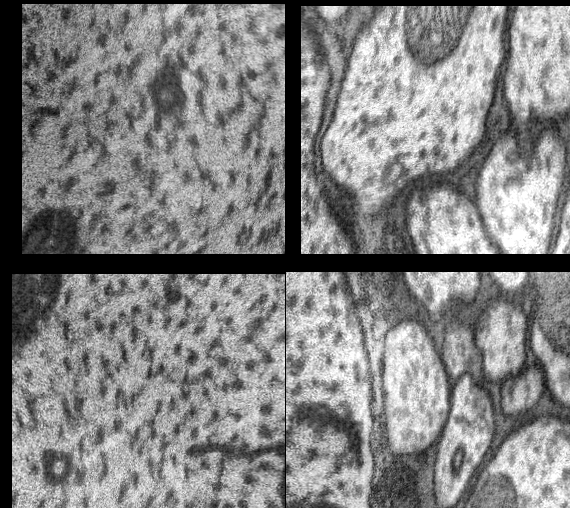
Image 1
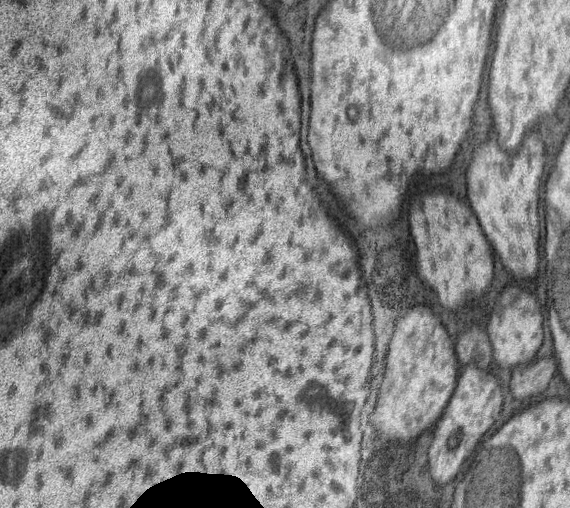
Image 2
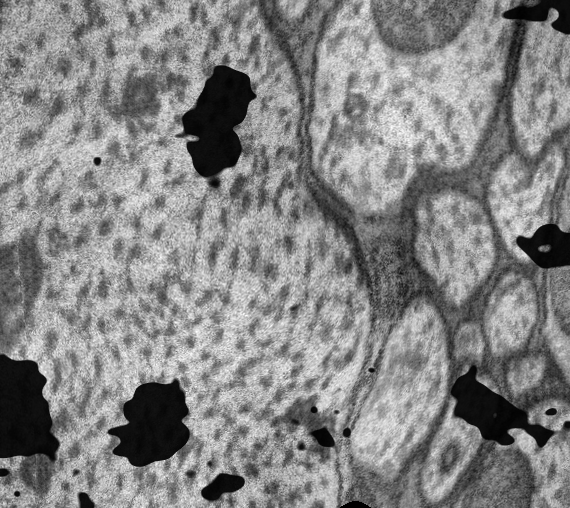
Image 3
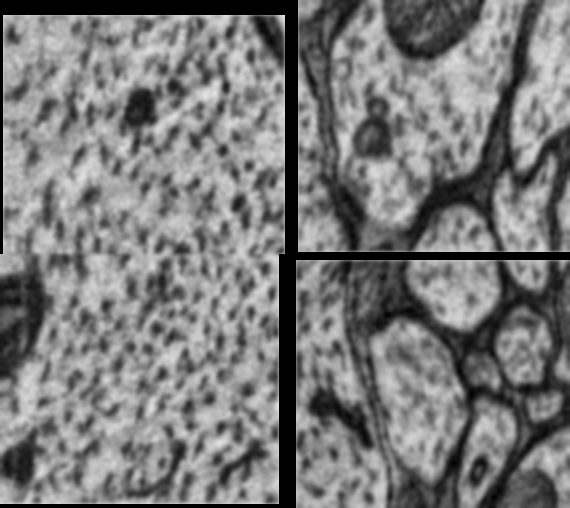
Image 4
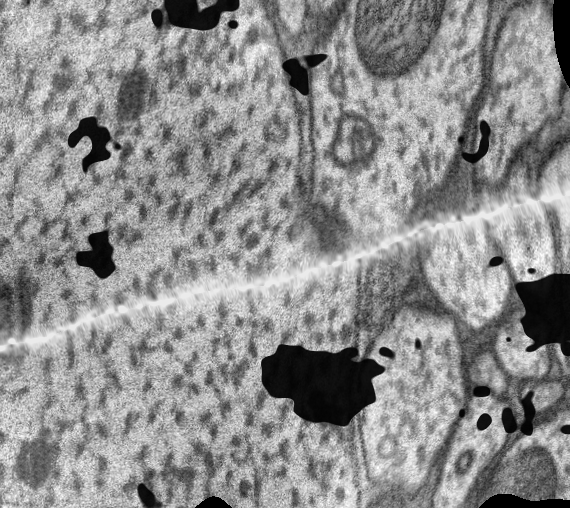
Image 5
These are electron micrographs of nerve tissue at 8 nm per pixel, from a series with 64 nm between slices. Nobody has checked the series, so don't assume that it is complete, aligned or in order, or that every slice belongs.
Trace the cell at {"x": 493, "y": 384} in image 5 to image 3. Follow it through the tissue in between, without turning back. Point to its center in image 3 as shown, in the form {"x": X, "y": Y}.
{"x": 468, "y": 342}

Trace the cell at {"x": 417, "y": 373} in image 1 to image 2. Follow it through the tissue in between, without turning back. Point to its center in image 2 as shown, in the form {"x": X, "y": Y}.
{"x": 421, "y": 372}

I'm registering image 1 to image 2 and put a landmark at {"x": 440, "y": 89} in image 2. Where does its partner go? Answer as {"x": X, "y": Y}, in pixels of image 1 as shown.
{"x": 459, "y": 99}

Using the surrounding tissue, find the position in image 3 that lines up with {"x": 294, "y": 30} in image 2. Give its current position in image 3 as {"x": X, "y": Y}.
{"x": 298, "y": 39}

